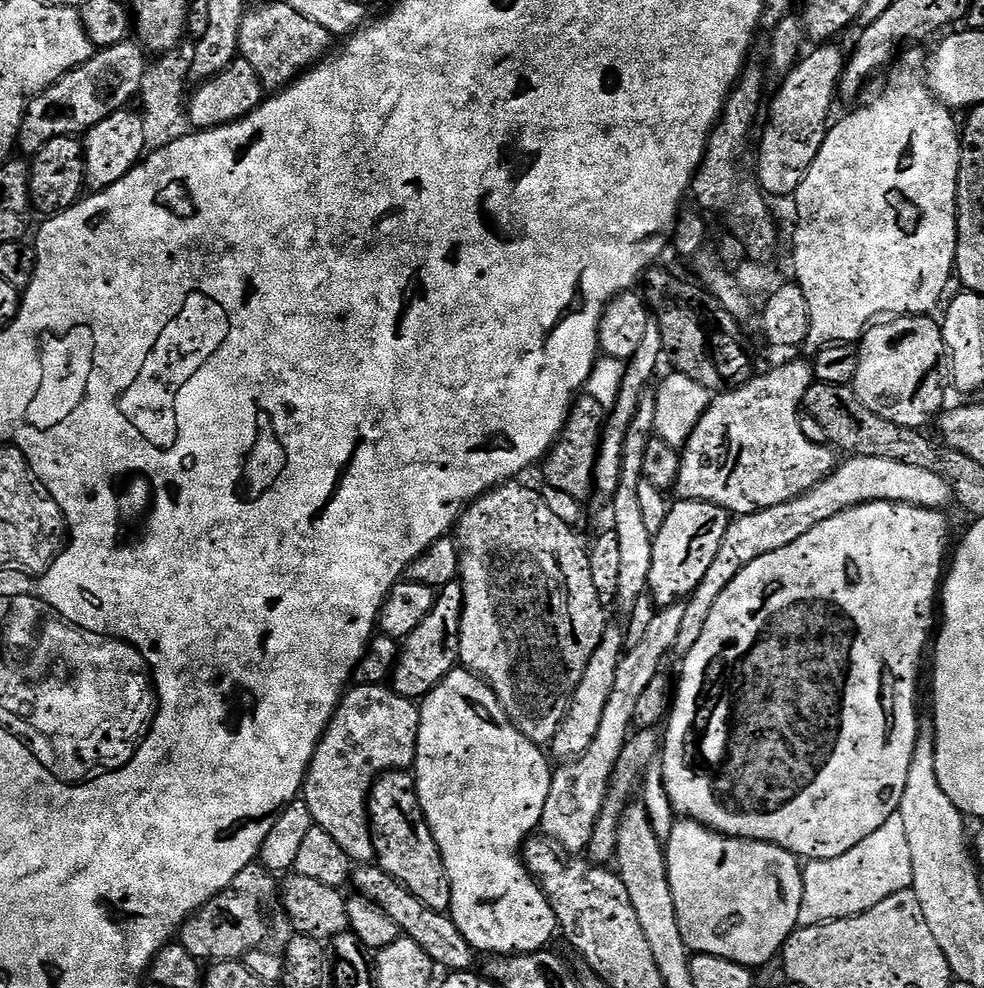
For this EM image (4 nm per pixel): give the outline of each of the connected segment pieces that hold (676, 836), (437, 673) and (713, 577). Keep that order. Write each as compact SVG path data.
M687 818L675 821L666 841L666 855L674 910L678 910L678 930L682 930L689 953L726 958L753 970L781 955L784 944L798 927L798 910L802 906L804 869L797 857L777 844L723 836L697 820Z
M439 595L430 614L423 619L422 625L411 632L404 641L400 661L392 672L391 691L407 700L419 701L429 696L434 689L460 664L460 633L456 623L455 611L449 610L451 601Z
M849 455L845 460L845 464L844 461L837 463L830 475L818 486L814 486L809 492L803 492L798 498L752 515L737 517L729 523L726 537L723 538L713 565L706 570L705 578L684 604L682 630L678 630L676 639L676 648L681 653L686 654L692 649L694 642L698 642L702 626L706 626L706 618L710 618L710 610L714 610L714 602L718 602L723 590L745 566L762 554L773 553L774 550L790 546L790 542L798 542L802 534L810 534L810 530L826 522L826 518L834 518L834 514L842 514L870 502L894 502L933 510L944 510L948 503L953 503L953 486L946 477L940 477L933 471L887 458Z

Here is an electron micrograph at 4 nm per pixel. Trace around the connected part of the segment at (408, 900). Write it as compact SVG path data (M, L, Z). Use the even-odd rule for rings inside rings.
M379 866L364 868L361 872L359 869L355 873L354 884L360 887L357 888L359 895L373 900L383 912L390 914L390 918L394 918L394 922L398 922L401 933L407 939L418 942L418 946L422 946L422 950L426 950L433 965L440 967L441 964L442 967L448 968L444 970L452 972L466 972L473 967L474 949L466 942L466 938L462 938L462 934L455 922L452 921L451 915L428 909L418 897Z

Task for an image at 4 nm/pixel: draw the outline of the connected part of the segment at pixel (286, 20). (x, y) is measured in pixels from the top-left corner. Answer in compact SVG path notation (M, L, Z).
M285 2L264 4L247 13L240 27L239 55L258 74L265 89L279 90L288 87L302 72L320 63L329 55L334 37L314 21L304 18Z

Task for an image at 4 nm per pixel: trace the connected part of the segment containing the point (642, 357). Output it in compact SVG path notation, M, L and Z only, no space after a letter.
M652 318L648 321L645 337L642 338L641 345L635 350L631 359L627 361L625 376L623 376L620 384L617 400L605 419L604 430L600 439L599 454L596 456L593 485L595 491L598 494L600 492L606 498L612 498L619 488L621 470L624 465L626 434L628 433L629 426L633 422L634 414L637 413L642 396L651 385L649 382L653 378L660 360L662 362L662 357L661 326Z

